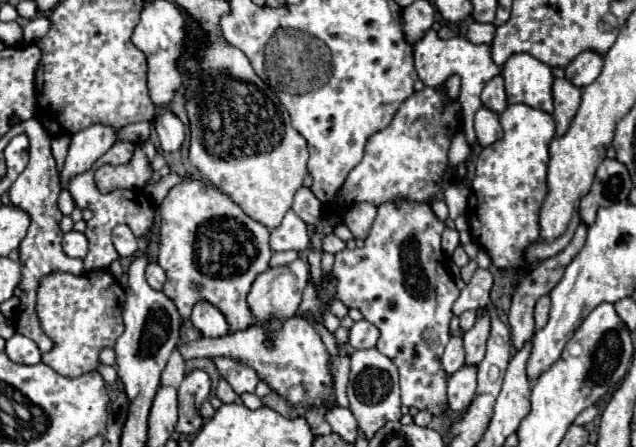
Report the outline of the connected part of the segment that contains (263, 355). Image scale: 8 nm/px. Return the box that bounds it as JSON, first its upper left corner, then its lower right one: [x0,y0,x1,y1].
[178,317,334,409]

